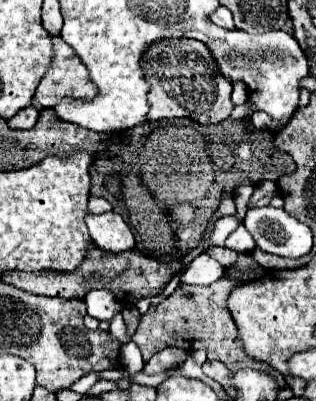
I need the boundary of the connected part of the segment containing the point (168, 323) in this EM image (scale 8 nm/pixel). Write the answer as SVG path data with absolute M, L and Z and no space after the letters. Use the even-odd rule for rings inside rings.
M228 275L220 277L212 285L200 287L200 285L184 285L178 283L172 295L164 297L162 303L150 305L148 313L142 315L140 325L132 337L132 341L140 347L144 361L148 361L152 355L166 347L182 347L186 351L194 351L204 347L208 353L208 359L222 361L228 367L252 367L258 371L272 371L266 363L256 363L252 357L244 355L244 349L236 341L236 323L230 315L230 309L226 305L232 289L242 285L240 279L230 279Z

